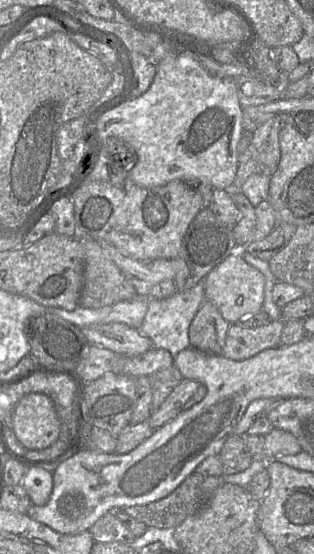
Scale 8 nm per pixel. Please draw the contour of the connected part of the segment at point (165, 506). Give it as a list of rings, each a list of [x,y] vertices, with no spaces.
[[[193,472],[172,493],[165,498],[144,505],[124,508],[124,512],[147,527],[159,529],[176,528],[187,517],[200,511],[211,499],[215,491],[224,484],[223,476],[202,476]]]

